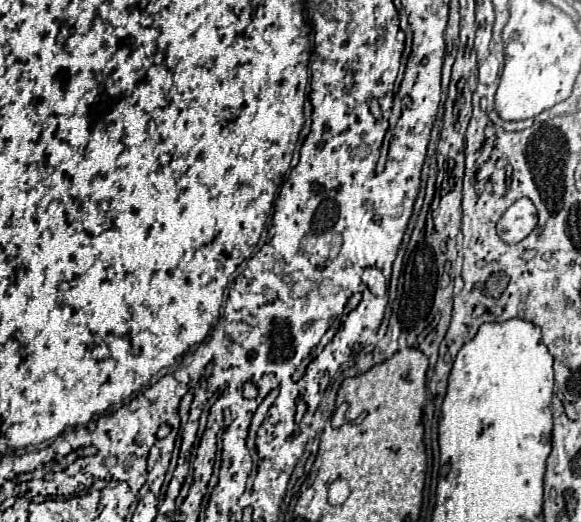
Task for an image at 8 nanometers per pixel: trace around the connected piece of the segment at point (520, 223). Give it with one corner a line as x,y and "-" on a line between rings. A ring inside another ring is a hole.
521,198
507,208
497,222
497,234
507,244
517,244
527,238
537,226
537,210
529,198

